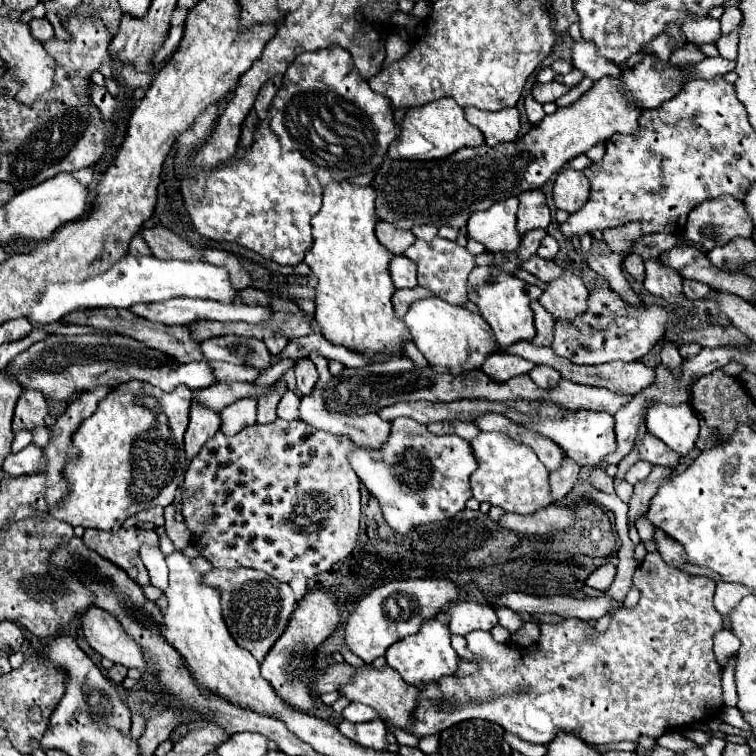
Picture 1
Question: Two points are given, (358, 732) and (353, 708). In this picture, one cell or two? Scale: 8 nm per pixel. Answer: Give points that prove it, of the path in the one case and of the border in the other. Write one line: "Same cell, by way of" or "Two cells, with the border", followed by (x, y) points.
Two cells, with the border (343, 720), (351, 721), (352, 723), (367, 723), (370, 721), (381, 720)

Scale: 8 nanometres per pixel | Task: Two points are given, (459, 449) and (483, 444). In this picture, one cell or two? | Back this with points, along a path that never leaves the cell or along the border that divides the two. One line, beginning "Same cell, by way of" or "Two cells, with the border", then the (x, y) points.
Two cells, with the border (469, 442), (474, 450), (474, 457), (476, 457), (477, 461), (477, 469), (470, 477), (471, 494), (473, 497)

